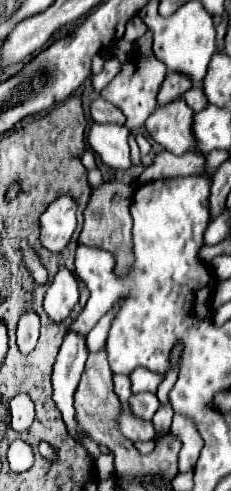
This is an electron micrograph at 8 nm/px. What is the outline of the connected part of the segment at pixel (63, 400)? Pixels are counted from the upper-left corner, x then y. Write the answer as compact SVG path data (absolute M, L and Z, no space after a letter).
M67 332L67 336L61 344L61 350L57 354L57 362L53 366L53 400L63 414L69 434L77 442L81 442L89 454L99 458L99 446L93 440L89 440L87 436L81 436L75 428L73 394L75 394L75 388L77 388L79 378L83 374L85 360L87 360L85 336L79 336L77 332Z

